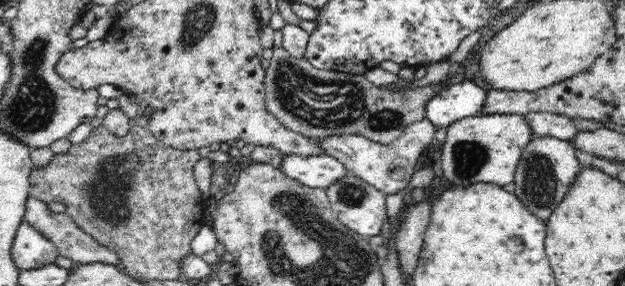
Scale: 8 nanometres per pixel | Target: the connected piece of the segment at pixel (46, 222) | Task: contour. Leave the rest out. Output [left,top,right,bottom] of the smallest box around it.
[23,194,124,270]

